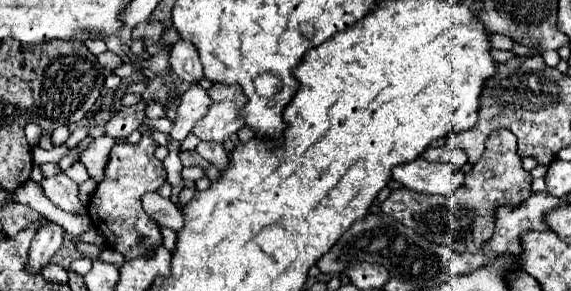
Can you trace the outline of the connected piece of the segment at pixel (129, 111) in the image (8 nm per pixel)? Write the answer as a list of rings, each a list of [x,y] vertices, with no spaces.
[[[146,102],[122,108],[104,124],[104,134],[110,138],[128,138],[146,118],[144,108],[146,108]]]

